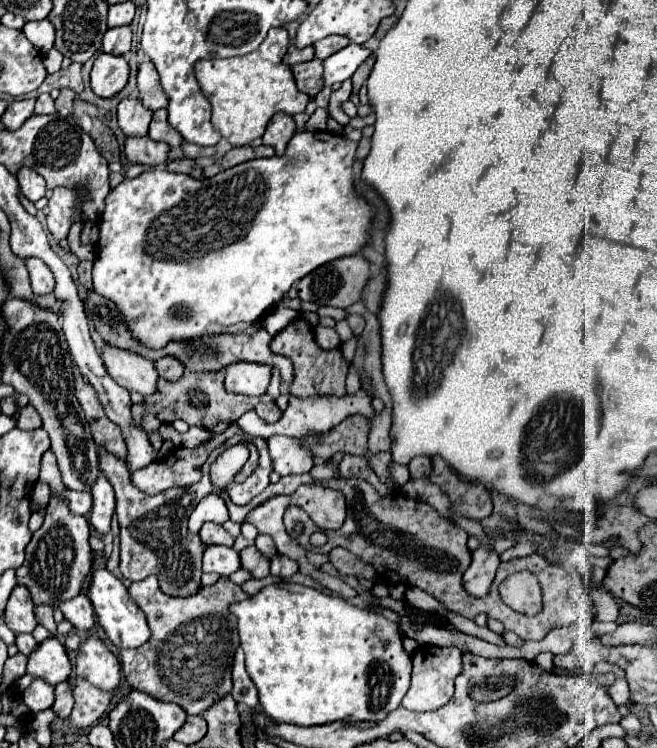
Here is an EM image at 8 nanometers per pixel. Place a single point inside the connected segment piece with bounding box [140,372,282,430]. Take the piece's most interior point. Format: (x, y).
(199, 399)

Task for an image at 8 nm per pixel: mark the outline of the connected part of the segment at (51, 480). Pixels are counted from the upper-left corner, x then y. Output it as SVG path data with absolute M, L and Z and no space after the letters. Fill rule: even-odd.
M48 450L42 458L42 470L40 470L40 480L48 482L50 488L52 488L52 494L58 494L58 492L64 492L66 486L62 484L62 478L60 478L60 470L56 466L56 456Z

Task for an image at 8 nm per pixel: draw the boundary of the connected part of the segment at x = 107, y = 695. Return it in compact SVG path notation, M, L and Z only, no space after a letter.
M80 676L70 678L70 690L74 696L74 710L68 718L70 726L84 730L84 728L92 728L94 724L98 724L108 714L110 702L122 688L124 686L120 684L118 688L106 692L106 690L92 686L90 682L86 682Z

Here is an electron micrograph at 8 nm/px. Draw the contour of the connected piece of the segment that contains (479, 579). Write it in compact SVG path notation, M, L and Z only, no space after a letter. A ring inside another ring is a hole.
M480 544L472 554L472 564L464 574L464 588L476 596L482 598L488 594L488 588L494 580L496 568L500 564L500 554L492 550L486 544Z

